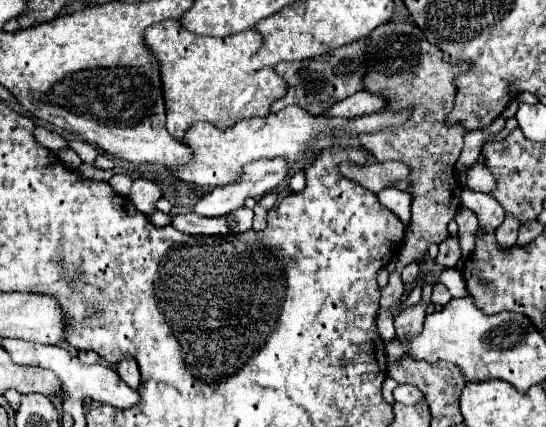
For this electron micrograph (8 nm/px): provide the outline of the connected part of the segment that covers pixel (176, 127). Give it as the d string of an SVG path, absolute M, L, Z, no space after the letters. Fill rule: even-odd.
M169 19L151 25L143 41L159 59L167 131L179 141L183 141L185 131L197 121L209 121L217 129L229 129L241 119L267 117L271 103L285 95L285 83L271 67L259 71L245 71L243 67L261 45L261 35L255 29L215 39L191 35L179 21Z

